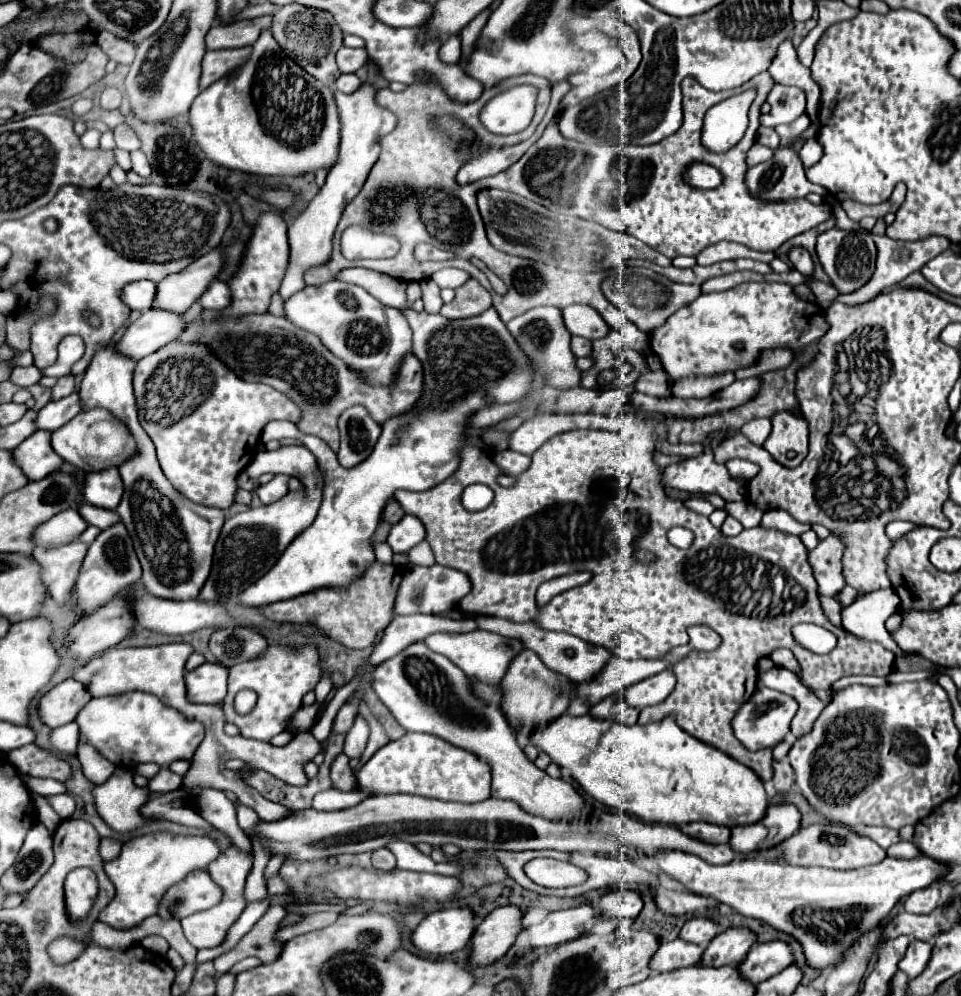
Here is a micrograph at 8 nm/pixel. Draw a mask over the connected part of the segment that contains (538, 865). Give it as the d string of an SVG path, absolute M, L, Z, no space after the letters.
M536 858L524 866L526 875L535 883L545 887L571 887L587 881L587 873L581 867L563 861L545 862Z

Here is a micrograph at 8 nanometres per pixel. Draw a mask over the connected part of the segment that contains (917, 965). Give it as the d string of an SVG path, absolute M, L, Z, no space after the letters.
M913 939L907 947L907 953L905 957L899 961L899 969L903 973L907 973L909 977L917 977L925 967L927 967L927 961L931 957L931 943L927 941L917 941Z

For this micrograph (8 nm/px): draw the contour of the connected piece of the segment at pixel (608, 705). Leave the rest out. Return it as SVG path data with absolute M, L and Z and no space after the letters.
M619 693L611 695L611 699L603 699L603 703L597 703L595 707L591 707L589 715L595 719L609 719L611 717L611 709L613 705L619 701Z

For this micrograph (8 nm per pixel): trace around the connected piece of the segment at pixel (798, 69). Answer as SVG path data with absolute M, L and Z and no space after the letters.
M785 39L777 47L777 53L769 65L769 73L775 79L775 83L795 85L807 93L807 113L809 113L811 121L817 125L819 87L815 87L815 83L811 83L811 71L799 63L791 39Z

